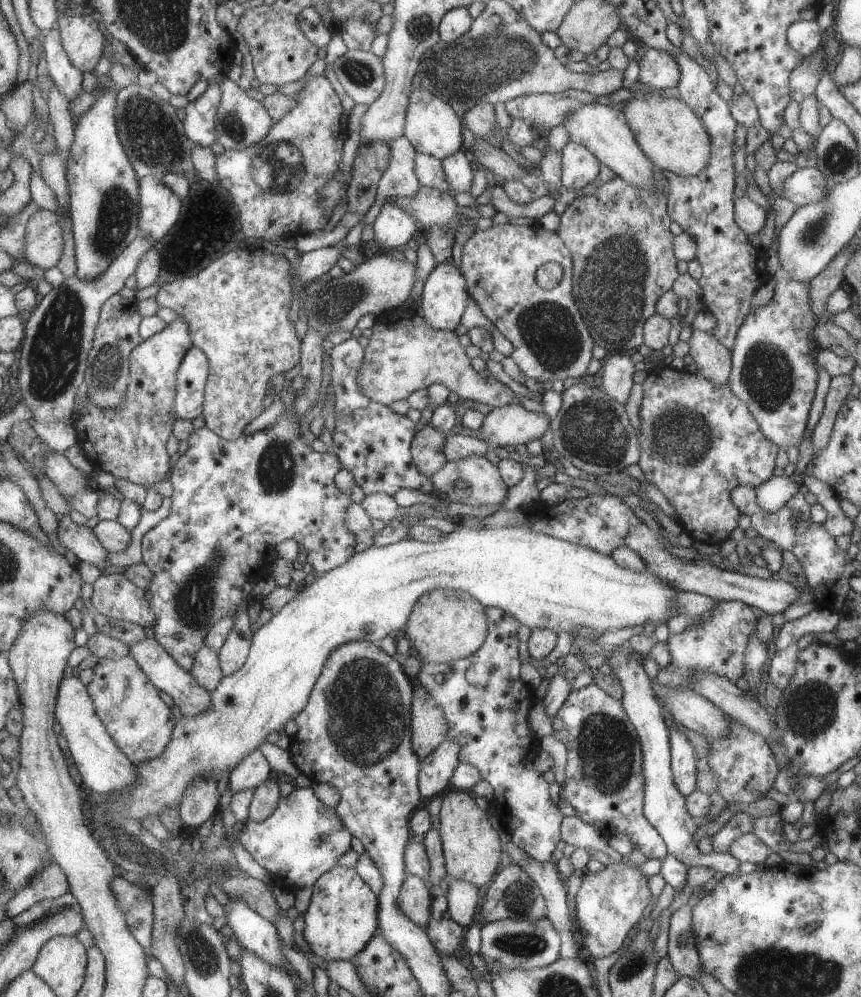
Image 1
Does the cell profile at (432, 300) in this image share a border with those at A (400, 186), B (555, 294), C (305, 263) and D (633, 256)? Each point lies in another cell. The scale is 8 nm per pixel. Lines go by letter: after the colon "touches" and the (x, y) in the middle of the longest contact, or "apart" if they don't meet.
A: apart
B: touches (465, 283)
C: apart
D: apart

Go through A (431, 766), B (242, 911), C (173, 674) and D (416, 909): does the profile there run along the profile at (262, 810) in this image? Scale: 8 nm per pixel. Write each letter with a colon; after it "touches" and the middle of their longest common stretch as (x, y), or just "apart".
A: apart
B: apart
C: apart
D: apart

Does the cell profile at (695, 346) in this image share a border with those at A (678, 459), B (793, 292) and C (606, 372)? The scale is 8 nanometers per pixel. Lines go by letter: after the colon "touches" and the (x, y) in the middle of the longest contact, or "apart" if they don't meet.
A: touches (709, 380)
B: touches (729, 366)
C: apart

